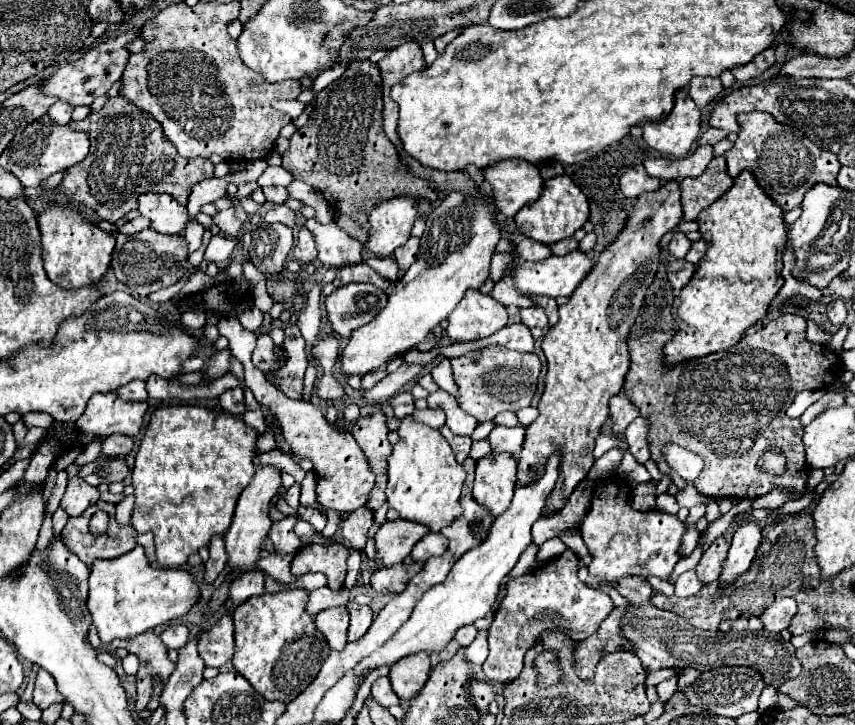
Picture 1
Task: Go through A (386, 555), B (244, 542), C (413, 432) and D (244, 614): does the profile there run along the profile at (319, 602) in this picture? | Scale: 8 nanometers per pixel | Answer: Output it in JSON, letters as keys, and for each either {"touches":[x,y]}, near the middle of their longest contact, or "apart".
{"A":"apart","B":"apart","C":"apart","D":{"touches":[305,606]}}

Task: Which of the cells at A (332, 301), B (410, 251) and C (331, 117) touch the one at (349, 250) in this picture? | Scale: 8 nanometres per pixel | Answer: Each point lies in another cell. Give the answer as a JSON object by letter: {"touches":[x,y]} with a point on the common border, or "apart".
{"A":"apart","B":"apart","C":{"touches":[348,233]}}

